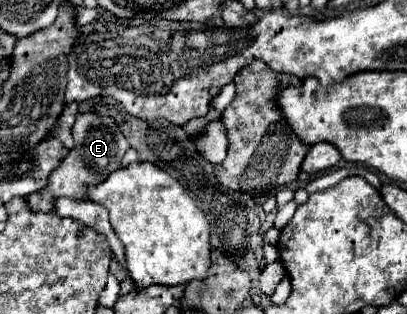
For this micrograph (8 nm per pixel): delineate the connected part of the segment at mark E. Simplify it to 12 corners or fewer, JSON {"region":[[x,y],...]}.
{"region":[[78,113],[74,147],[32,193],[32,211],[56,197],[84,199],[116,171],[128,139],[114,117]]}

